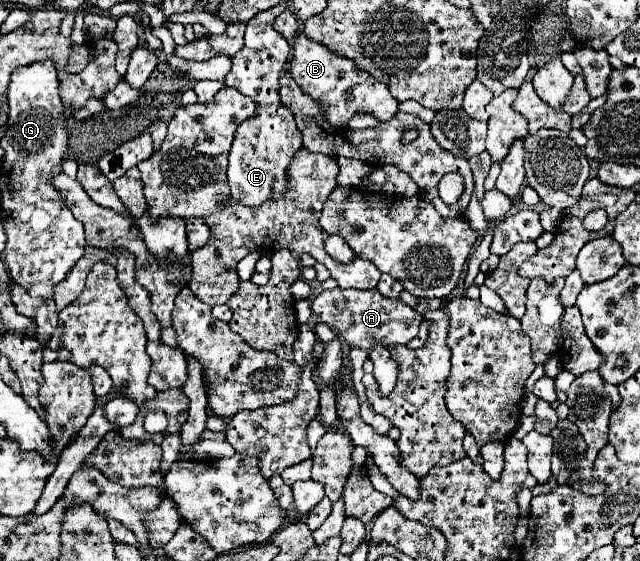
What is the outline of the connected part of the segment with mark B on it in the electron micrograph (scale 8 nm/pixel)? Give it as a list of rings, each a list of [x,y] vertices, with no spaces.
[[[303,31],[293,41],[293,59],[289,73],[303,89],[303,93],[321,101],[321,107],[325,109],[325,119],[329,123],[347,125],[357,109],[373,113],[379,121],[389,121],[397,113],[399,103],[389,93],[387,85],[371,77],[367,71],[359,69],[351,59],[333,53],[317,41],[311,41]]]

